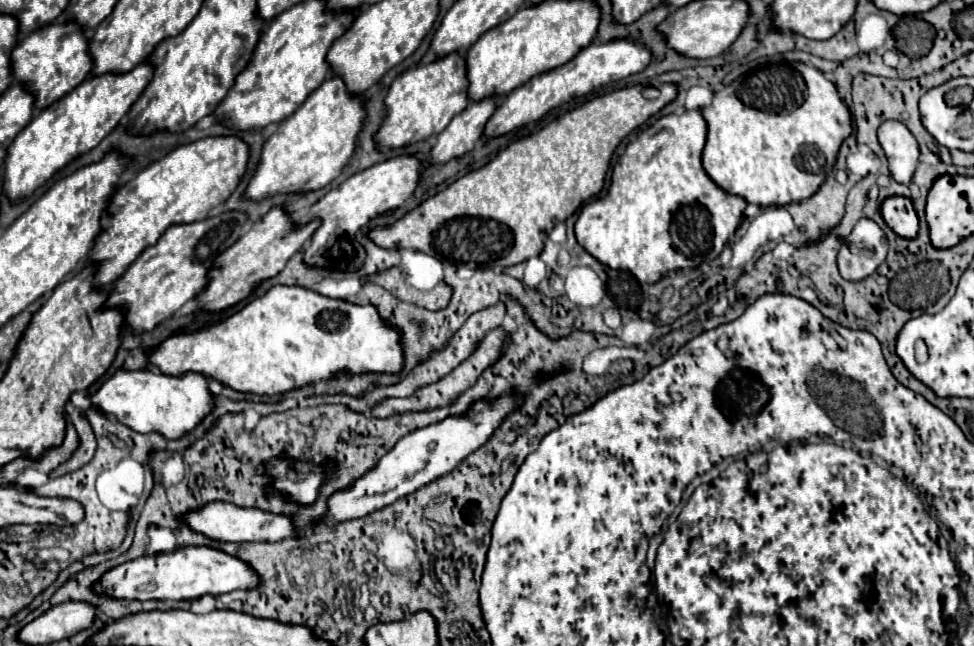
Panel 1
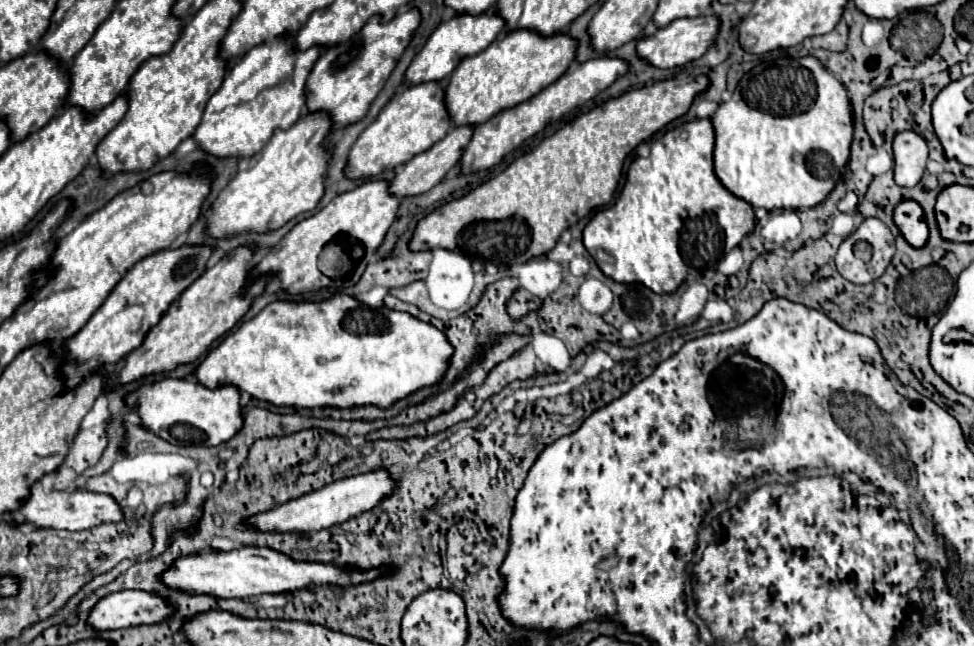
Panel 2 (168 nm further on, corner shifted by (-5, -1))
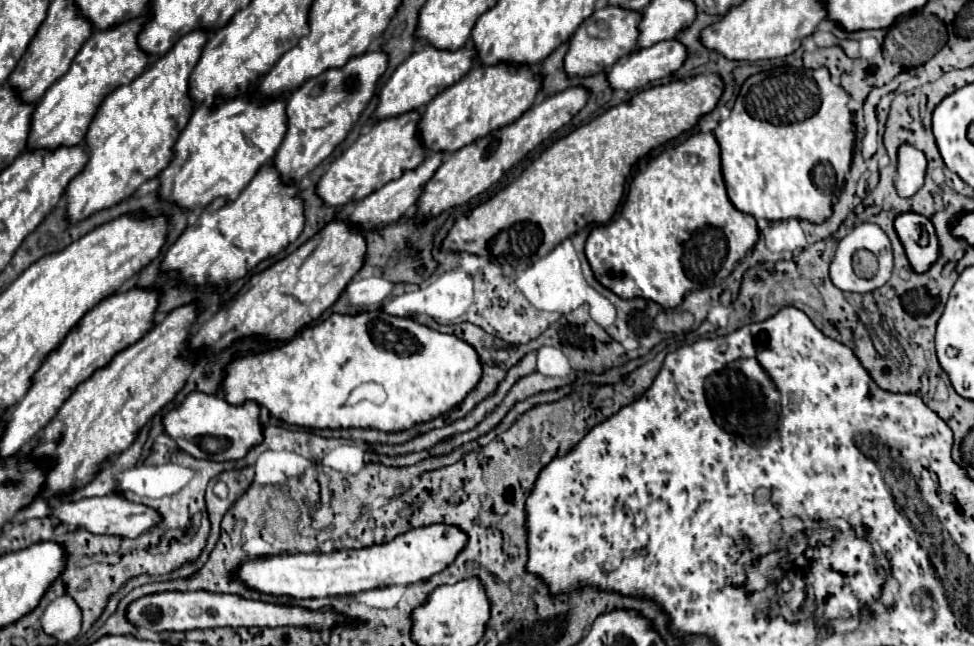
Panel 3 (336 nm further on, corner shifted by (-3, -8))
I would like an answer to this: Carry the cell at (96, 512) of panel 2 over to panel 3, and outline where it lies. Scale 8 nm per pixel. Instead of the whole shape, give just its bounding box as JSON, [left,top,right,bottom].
[51,493,161,539]

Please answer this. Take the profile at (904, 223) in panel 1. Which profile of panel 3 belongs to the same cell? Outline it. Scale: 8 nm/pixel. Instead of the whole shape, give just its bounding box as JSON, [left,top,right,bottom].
[895,213,939,273]

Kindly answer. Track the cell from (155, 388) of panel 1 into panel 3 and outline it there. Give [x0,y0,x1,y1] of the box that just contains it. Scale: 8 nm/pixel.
[163,393,263,461]

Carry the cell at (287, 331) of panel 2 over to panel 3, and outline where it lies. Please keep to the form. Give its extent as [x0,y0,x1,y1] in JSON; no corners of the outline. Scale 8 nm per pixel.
[223,311,483,433]

